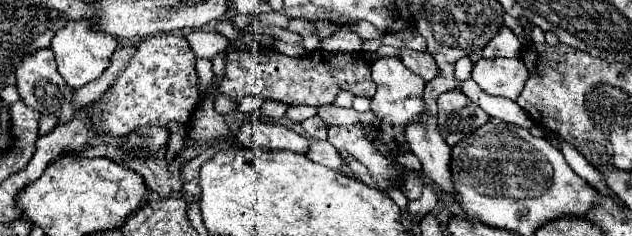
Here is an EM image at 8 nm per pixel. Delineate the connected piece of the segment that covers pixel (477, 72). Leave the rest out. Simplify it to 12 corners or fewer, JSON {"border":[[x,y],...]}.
{"border":[[519,57],[479,59],[471,77],[489,95],[517,99],[527,81]]}

